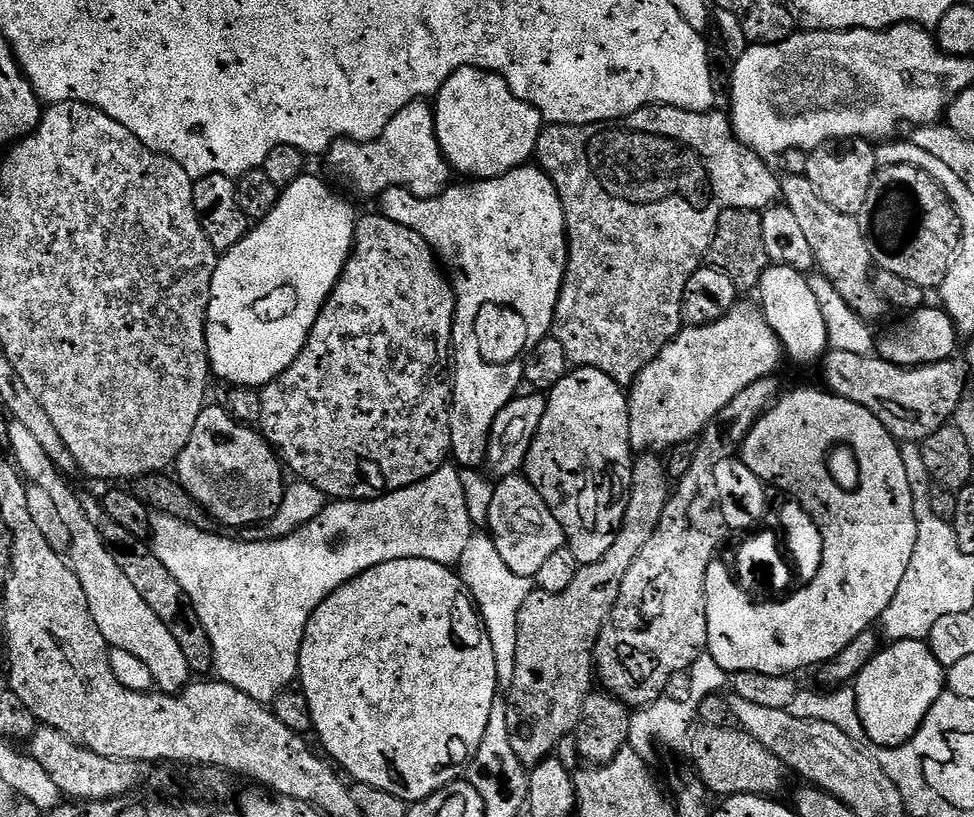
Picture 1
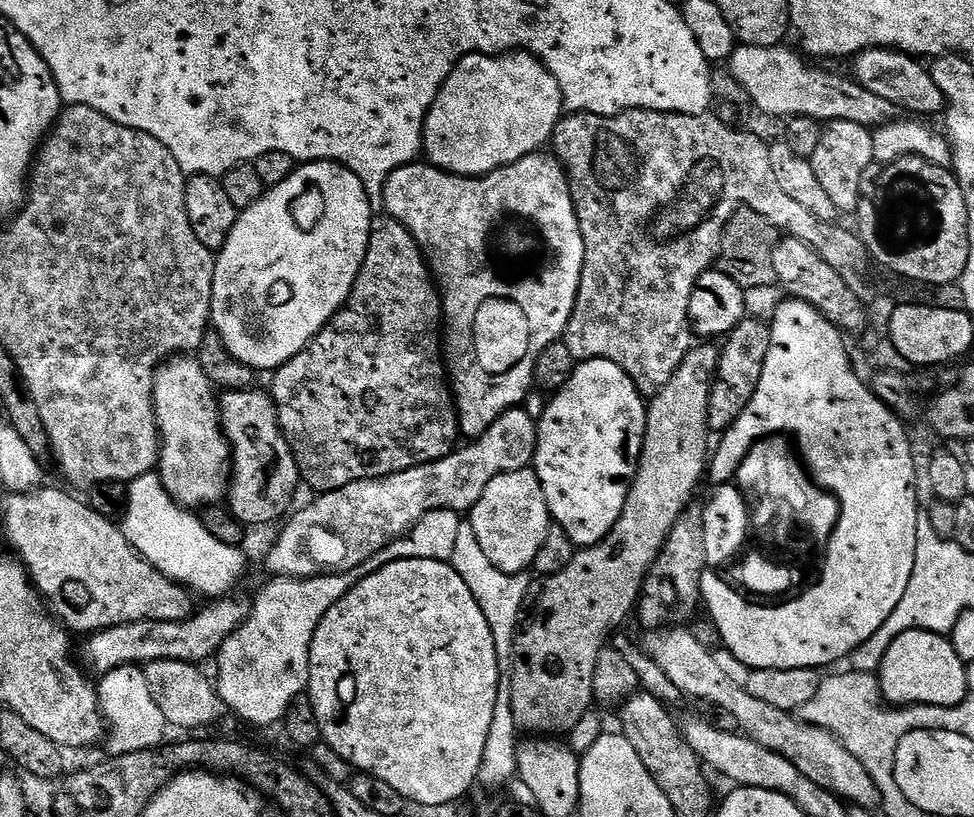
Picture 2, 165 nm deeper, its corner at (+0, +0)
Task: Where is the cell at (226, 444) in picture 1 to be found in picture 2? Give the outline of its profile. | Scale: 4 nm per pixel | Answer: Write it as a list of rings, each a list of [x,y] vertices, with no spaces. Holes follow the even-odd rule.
[[[259,387],[221,391],[218,396],[220,426],[230,449],[230,487],[226,492],[226,504],[245,526],[272,524],[280,515],[283,517],[293,507],[292,495],[296,487],[302,484],[294,454],[280,429],[276,403],[267,391],[260,391]]]

